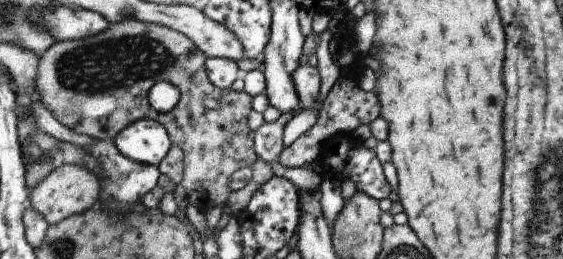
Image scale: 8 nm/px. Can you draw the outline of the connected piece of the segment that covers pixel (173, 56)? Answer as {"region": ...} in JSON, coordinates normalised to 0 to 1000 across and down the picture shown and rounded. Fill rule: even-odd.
{"region":[[[226,73],[199,89],[194,116],[167,143],[131,158],[105,158],[71,224],[67,332],[75,398],[91,444],[146,521],[172,541],[204,541],[211,517],[250,459],[272,459],[295,486],[306,552],[327,579],[327,691],[321,718],[332,741],[334,788],[345,788],[362,822],[384,795],[405,788],[412,745],[407,707],[417,664],[446,645],[458,614],[451,560],[453,506],[442,494],[442,440],[449,432],[449,375],[435,347],[419,351],[382,332],[369,290],[369,216],[321,120]],[[286,313],[306,317],[323,355],[320,398],[298,436],[275,425],[266,398],[266,347]]]}

